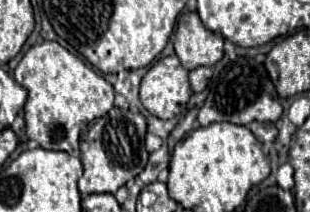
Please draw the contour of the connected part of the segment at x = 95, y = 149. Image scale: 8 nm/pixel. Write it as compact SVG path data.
M114 106L108 114L90 122L86 136L80 140L80 152L82 152L80 158L84 166L84 174L78 180L81 195L114 194L130 178L136 178L148 162L144 136L146 136L146 118L140 112L130 112Z

